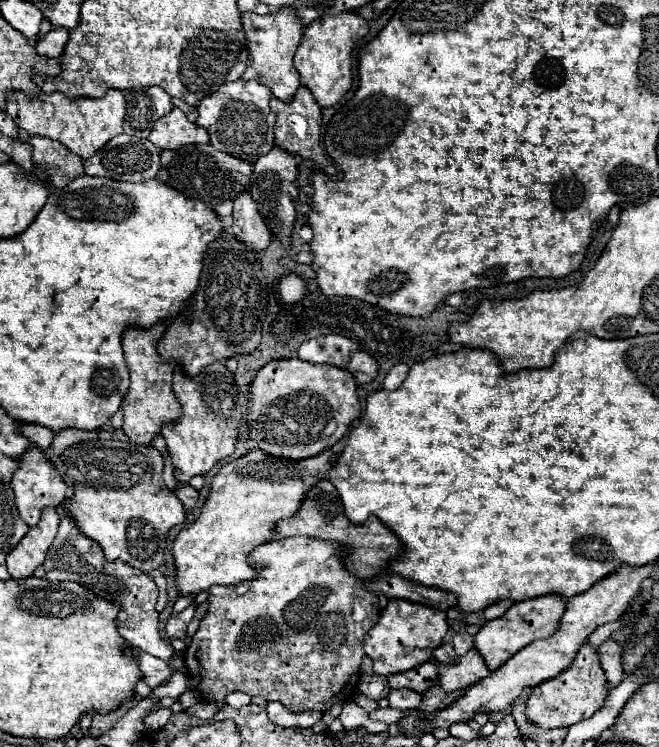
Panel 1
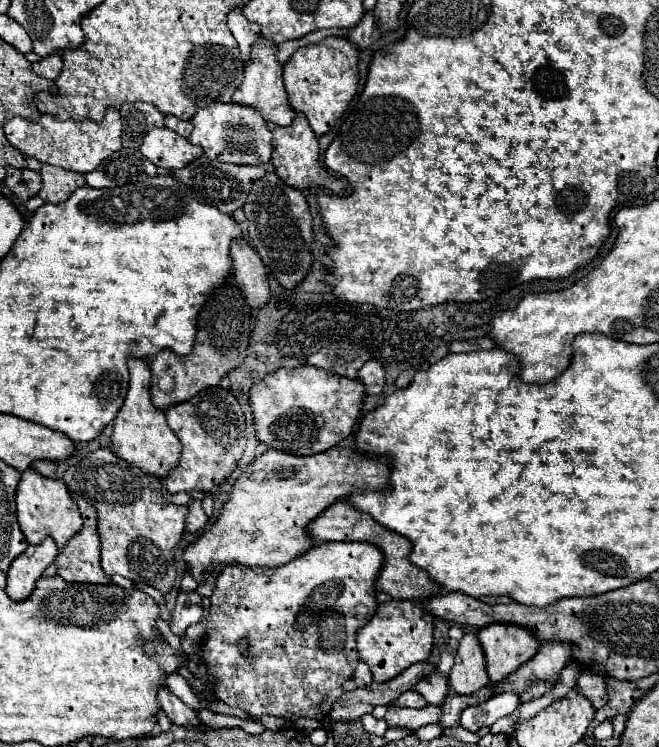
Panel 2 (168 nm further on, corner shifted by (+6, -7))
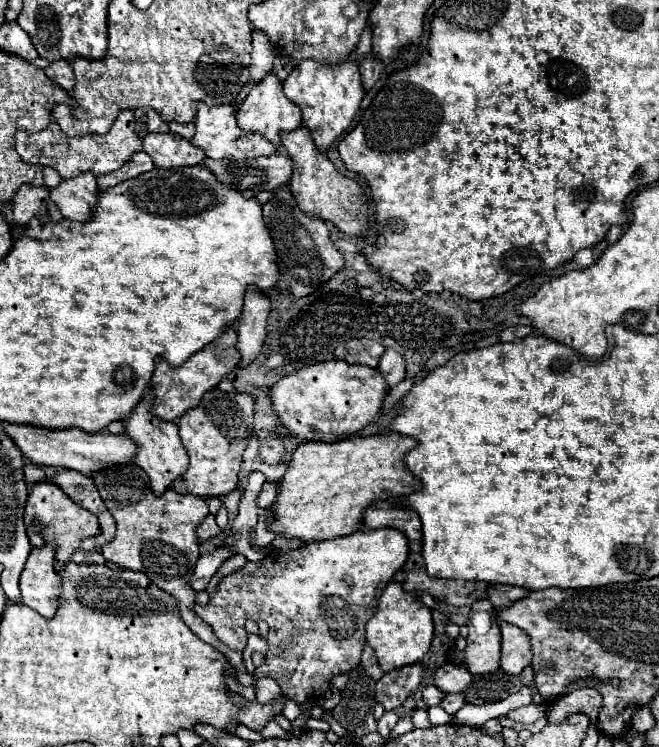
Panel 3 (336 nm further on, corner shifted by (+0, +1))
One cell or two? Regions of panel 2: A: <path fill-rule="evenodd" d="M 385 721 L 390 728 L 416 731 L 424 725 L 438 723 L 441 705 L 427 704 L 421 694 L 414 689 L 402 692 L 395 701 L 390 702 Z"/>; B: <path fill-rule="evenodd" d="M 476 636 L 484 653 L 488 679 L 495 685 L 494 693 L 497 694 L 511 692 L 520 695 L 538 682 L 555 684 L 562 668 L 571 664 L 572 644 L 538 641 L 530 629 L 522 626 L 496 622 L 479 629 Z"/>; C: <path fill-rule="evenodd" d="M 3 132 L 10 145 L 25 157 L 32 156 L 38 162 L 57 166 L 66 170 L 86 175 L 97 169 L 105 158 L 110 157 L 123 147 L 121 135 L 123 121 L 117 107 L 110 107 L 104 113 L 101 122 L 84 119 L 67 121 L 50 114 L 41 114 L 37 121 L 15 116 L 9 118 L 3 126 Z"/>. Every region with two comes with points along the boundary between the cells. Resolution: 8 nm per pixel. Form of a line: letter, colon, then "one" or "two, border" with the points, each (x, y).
A: two, border (427, 704), (418, 708), (388, 706)
B: two, border (541, 642), (532, 657), (495, 685)
C: one

